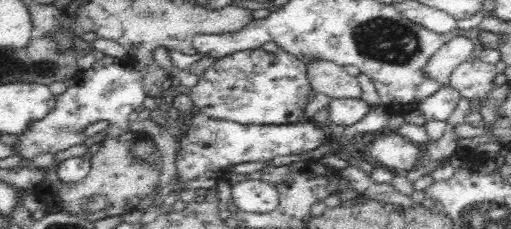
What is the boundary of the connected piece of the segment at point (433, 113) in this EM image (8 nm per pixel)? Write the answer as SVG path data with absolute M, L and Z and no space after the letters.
M443 85L438 92L422 99L416 109L422 112L427 121L446 121L458 106L460 98L452 86Z

